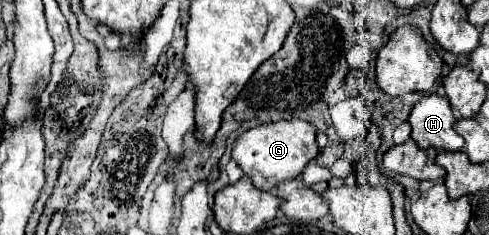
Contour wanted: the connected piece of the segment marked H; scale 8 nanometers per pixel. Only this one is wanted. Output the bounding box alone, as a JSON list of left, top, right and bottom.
[412,96,464,150]

